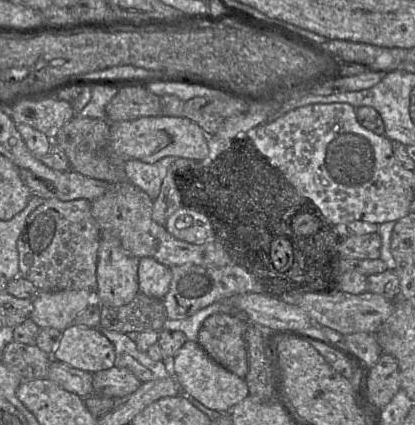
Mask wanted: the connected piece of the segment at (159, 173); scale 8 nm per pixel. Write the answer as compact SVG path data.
M164 157L155 163L145 163L137 159L126 160L127 180L154 200L159 195L163 179L176 158L181 157Z

